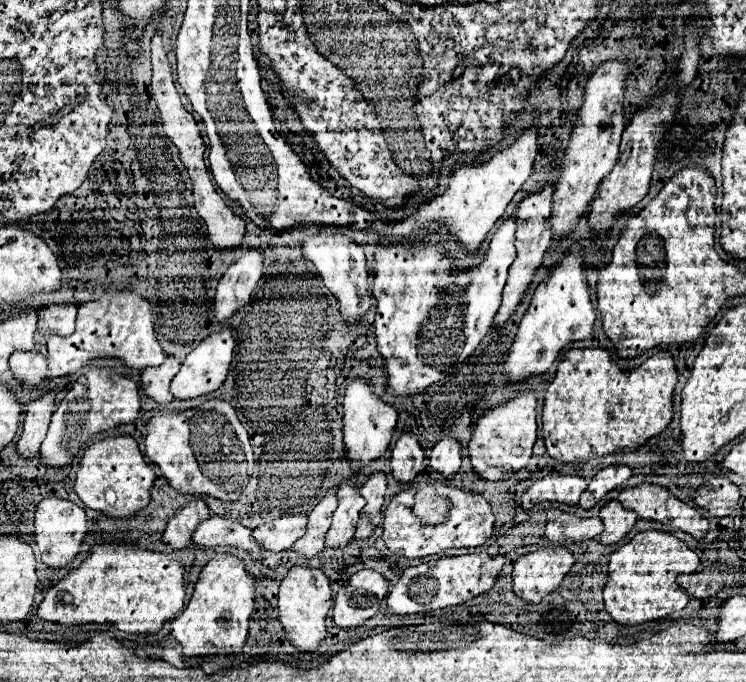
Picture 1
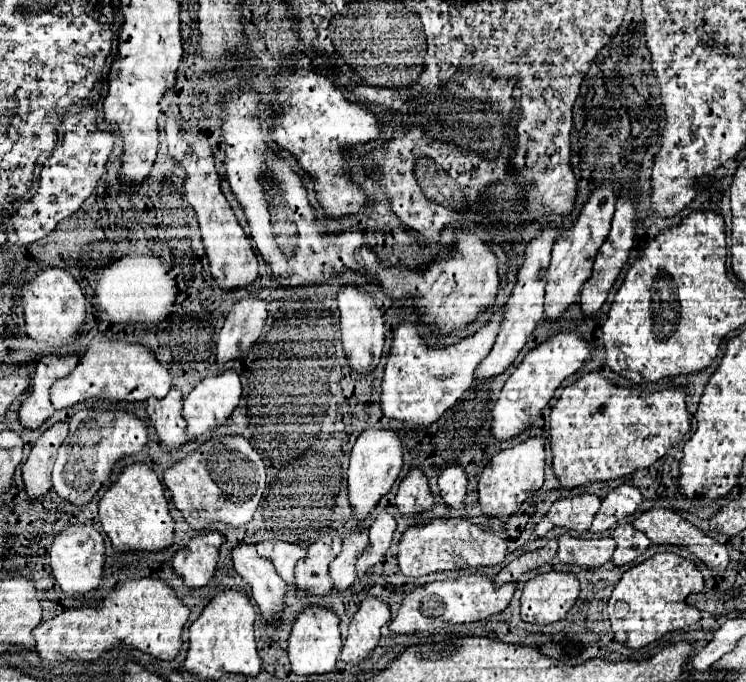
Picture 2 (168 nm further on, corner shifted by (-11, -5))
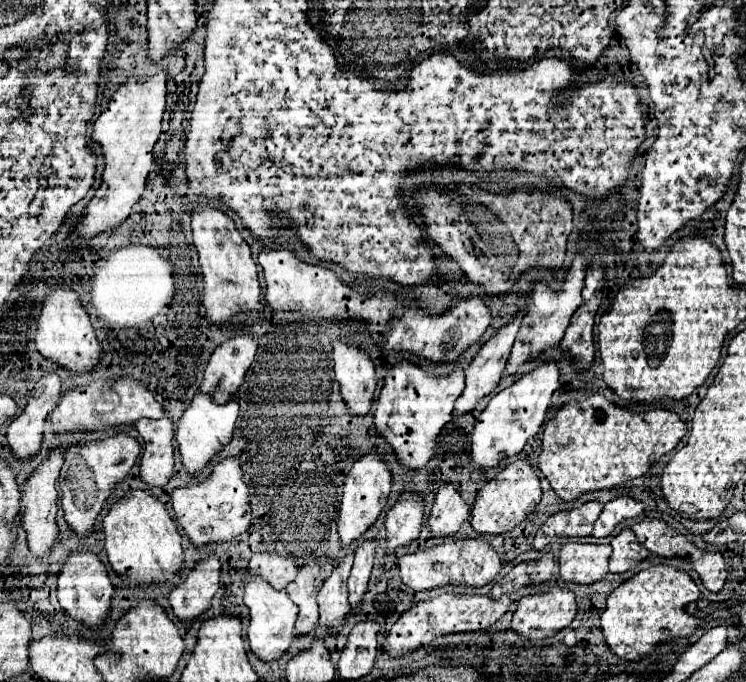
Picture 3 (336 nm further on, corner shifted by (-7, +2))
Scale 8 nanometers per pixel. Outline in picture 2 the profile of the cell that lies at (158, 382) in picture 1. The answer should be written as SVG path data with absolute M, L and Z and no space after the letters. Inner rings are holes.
M173 387L163 399L149 397L147 401L147 413L157 429L159 441L171 451L187 441L187 421L181 415L181 407L183 395L177 387Z

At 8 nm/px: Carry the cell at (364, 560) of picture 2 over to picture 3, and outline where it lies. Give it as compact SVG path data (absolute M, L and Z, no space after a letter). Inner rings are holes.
M365 540L359 550L355 552L355 562L353 570L349 576L349 604L351 604L351 614L359 614L363 596L367 592L367 582L369 574L373 568L373 558L375 558L375 548L377 540Z

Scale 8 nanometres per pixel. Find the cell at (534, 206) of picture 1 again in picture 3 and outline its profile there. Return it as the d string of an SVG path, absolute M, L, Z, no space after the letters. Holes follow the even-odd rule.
M521 310L515 318L511 318L511 322L509 322L507 326L503 326L501 330L497 330L495 336L493 336L487 344L483 344L483 348L479 350L479 354L477 354L477 356L473 358L473 362L467 366L467 370L465 370L465 390L463 390L461 398L455 402L453 416L463 416L463 414L473 412L473 410L479 406L481 398L489 396L489 394L497 388L497 384L499 384L499 380L501 380L501 372L503 372L505 364L507 364L511 346L513 346L513 342L515 342L519 324L521 324L521 320L523 320L523 314L525 314L525 310Z

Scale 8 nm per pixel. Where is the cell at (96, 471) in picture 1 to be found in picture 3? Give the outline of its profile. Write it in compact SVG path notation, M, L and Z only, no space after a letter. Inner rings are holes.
M131 490L127 498L113 504L109 514L103 518L103 530L111 570L119 576L127 576L129 586L169 584L173 576L183 570L185 558L177 526L167 508L149 492Z

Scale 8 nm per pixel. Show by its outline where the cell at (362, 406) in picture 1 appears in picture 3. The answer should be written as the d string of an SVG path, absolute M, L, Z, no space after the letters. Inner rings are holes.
M367 454L353 464L351 472L345 478L341 512L337 520L341 548L347 548L351 542L359 540L375 524L375 520L379 518L379 514L387 504L389 492L391 492L391 472L379 454Z

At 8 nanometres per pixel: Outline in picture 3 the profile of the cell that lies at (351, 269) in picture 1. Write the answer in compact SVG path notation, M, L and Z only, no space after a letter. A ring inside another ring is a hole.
M345 342L333 346L333 370L341 388L341 398L349 414L365 416L371 410L375 396L375 364L371 358Z

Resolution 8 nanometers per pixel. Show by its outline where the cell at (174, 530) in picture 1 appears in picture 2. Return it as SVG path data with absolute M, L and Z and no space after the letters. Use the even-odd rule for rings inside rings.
M205 531L197 533L197 537L191 537L185 547L175 551L171 565L185 579L187 587L197 589L209 583L217 565L221 543L223 537L217 531Z

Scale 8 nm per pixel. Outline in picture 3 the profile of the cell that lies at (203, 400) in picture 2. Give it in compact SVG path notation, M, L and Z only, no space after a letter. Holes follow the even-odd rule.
M199 392L193 402L189 404L189 408L185 410L183 418L179 420L179 426L175 430L175 440L177 440L177 446L179 446L179 454L181 454L181 462L185 466L185 470L191 474L191 476L197 476L201 474L209 464L211 460L215 458L215 454L219 450L223 450L231 438L233 438L233 428L235 428L235 420L237 420L237 414L239 414L239 406L235 400L231 400L229 404L225 406L219 406L213 402L211 396L205 396L203 392Z

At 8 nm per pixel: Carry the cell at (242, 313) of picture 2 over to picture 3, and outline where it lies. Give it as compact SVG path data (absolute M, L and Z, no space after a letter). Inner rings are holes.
M237 336L225 340L213 354L205 368L203 394L215 398L217 404L227 404L241 388L245 374L255 358L257 340L253 336Z

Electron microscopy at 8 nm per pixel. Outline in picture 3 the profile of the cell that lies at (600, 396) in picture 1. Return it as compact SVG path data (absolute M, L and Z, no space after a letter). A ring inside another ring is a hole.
M585 392L581 404L563 406L557 416L545 424L543 450L537 466L555 494L559 494L563 502L573 502L581 494L617 488L627 480L643 476L661 456L683 440L685 432L685 424L671 410L657 406L655 410L643 410L639 416L627 408L613 406L603 394Z

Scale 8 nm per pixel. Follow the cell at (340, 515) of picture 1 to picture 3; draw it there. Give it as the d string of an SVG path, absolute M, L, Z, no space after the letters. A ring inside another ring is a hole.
M353 554L339 560L333 574L325 584L321 586L321 592L317 594L319 604L319 624L327 626L331 634L339 634L345 618L351 610L347 602L347 578L353 566Z

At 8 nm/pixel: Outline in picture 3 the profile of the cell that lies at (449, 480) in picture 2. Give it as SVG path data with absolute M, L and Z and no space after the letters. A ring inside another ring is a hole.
M453 484L441 486L427 520L431 538L447 538L457 534L467 516L469 516L469 506L457 494Z

